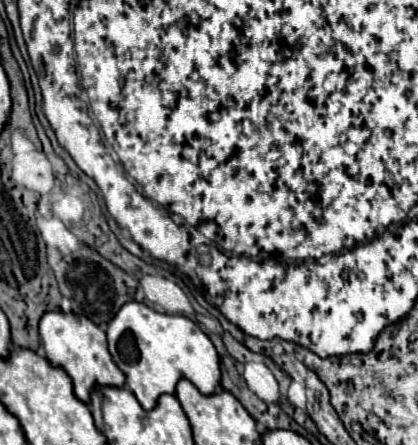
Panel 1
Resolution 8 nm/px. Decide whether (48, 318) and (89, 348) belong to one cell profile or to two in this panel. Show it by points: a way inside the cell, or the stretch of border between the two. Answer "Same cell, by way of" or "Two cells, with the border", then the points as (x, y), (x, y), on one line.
Same cell, by way of (70, 330)

